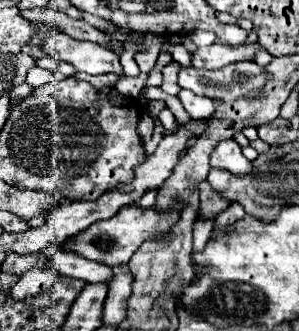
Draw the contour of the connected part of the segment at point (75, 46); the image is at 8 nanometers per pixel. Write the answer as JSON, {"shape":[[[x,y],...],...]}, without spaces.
{"shape":[[[53,30],[47,36],[47,40],[43,42],[43,50],[49,56],[57,56],[73,64],[79,72],[87,72],[91,76],[101,76],[101,74],[117,74],[119,78],[125,76],[123,66],[119,62],[119,54],[99,44],[73,40],[59,30]]]}

